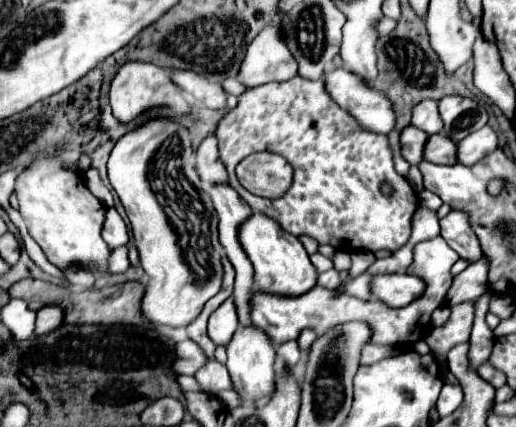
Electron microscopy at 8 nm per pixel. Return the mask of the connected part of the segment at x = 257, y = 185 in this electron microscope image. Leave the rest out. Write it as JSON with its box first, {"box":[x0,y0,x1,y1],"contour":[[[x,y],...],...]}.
{"box":[238,151,292,199],"contour":[[[264,151],[238,165],[238,179],[250,193],[278,199],[292,183],[292,167],[284,157]]]}

